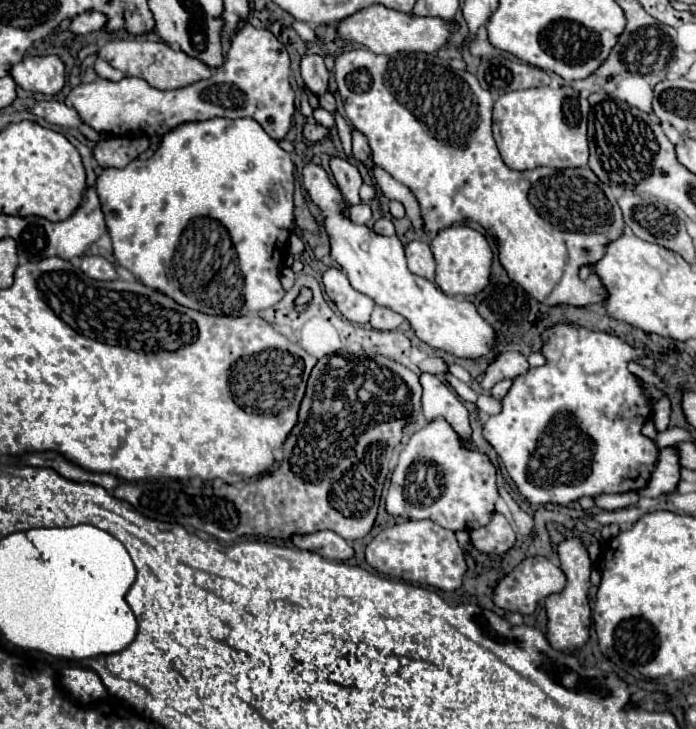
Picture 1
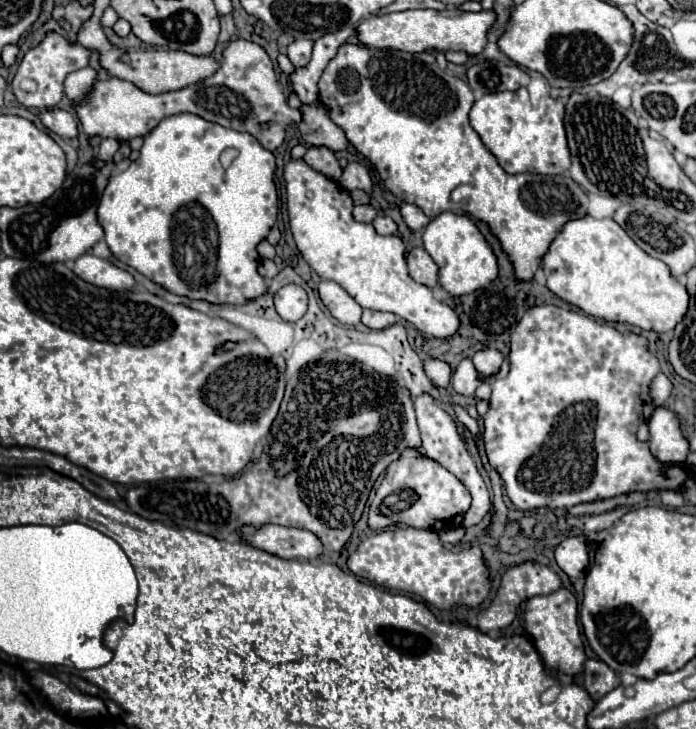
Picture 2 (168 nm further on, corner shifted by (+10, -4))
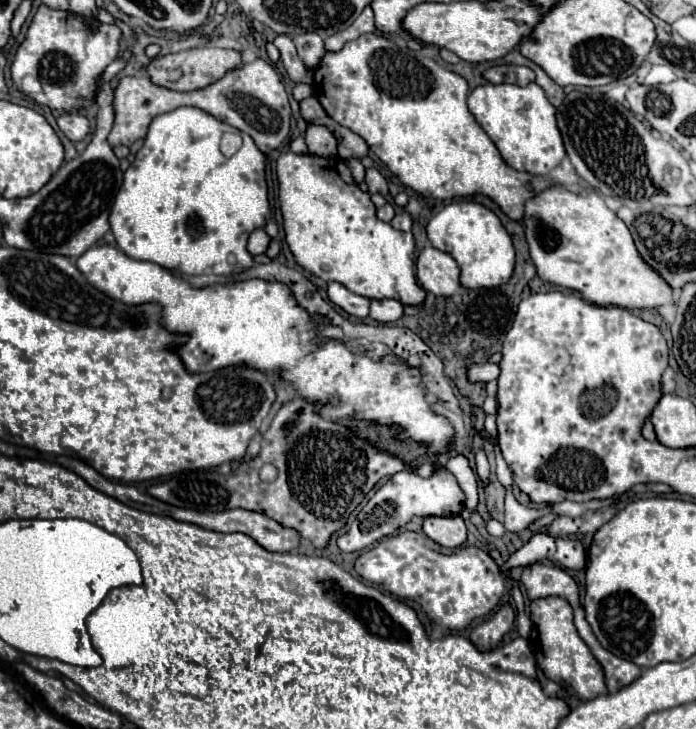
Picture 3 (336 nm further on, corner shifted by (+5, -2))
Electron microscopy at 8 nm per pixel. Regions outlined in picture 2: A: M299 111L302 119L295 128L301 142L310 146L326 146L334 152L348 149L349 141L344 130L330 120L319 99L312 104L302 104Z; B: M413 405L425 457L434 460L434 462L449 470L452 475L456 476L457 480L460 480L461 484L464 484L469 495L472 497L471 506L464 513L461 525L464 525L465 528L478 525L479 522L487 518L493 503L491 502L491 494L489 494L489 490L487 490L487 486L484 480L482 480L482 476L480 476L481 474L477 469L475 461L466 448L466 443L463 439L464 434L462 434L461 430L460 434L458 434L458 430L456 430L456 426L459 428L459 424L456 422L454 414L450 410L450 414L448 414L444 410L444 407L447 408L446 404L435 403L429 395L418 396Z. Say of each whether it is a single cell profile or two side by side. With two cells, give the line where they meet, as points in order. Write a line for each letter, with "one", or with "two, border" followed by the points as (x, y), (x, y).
A: one
B: one

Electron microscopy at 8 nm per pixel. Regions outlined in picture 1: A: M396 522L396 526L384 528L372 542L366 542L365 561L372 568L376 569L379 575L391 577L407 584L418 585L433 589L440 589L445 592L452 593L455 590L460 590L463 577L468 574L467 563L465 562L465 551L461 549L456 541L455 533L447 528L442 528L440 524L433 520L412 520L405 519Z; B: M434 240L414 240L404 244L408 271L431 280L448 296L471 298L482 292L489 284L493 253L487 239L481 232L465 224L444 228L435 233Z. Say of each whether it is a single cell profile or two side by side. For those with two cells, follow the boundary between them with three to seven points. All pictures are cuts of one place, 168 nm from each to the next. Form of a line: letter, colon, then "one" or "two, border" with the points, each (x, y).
A: one
B: two, border (428, 240), (427, 242), (435, 262), (433, 280)

